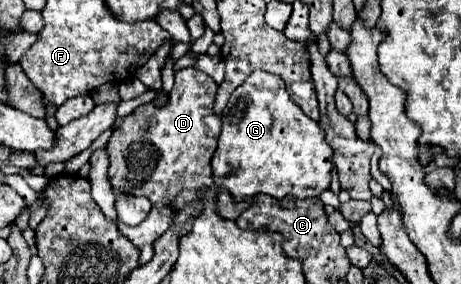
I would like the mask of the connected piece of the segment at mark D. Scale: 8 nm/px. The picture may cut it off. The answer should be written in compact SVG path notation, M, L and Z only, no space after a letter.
M184 68L176 72L176 82L170 92L170 102L166 108L158 108L152 102L138 106L132 114L128 114L120 126L112 130L112 136L108 140L106 152L108 152L108 180L114 190L114 194L128 194L128 196L146 196L152 204L170 204L176 194L184 188L204 188L214 186L212 182L212 168L210 158L216 150L218 136L220 136L220 118L214 116L214 96L218 86L214 80L196 70L196 68Z

